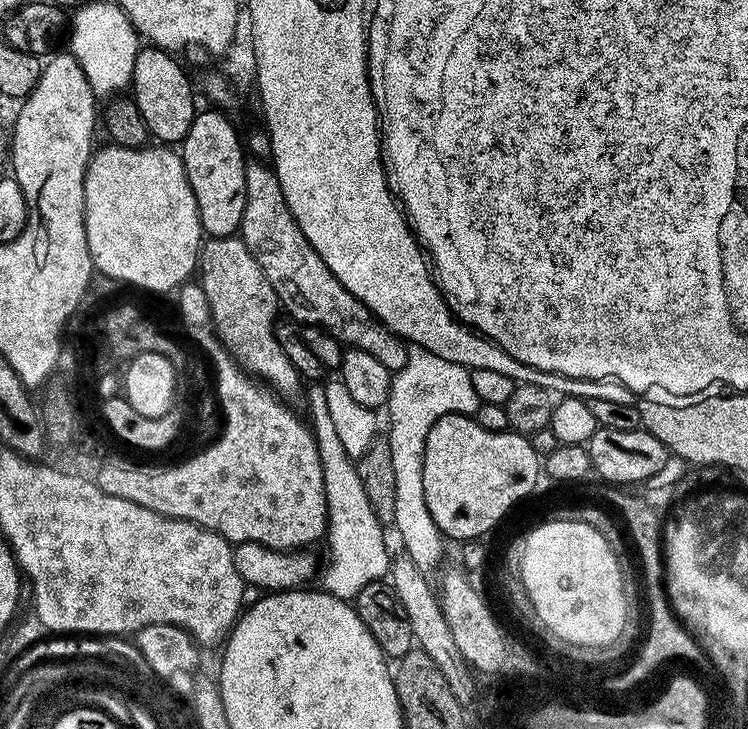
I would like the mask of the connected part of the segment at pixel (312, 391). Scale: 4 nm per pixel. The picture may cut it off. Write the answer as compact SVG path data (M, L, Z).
M320 382L309 383L304 390L305 398L319 461L322 462L323 489L326 490L327 526L324 540L328 544L331 561L328 568L321 571L321 587L340 600L351 601L368 584L383 579L389 573L392 558L385 549L385 527L374 514L355 461L347 454L335 431L327 407L325 385Z

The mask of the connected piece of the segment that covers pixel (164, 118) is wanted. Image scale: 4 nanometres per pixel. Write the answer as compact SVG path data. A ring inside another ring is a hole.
M141 47L134 58L130 85L131 99L135 100L138 114L142 114L149 133L161 145L167 146L176 146L183 142L198 111L196 100L192 97L192 84L188 81L183 66L176 60L179 59L173 53L165 52L163 48Z

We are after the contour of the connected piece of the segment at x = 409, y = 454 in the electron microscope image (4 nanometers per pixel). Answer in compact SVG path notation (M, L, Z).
M409 347L406 366L394 373L392 394L388 398L388 428L386 439L394 461L394 527L402 534L403 551L418 571L432 574L444 560L446 537L438 530L430 510L426 506L426 490L422 490L422 462L426 450L426 438L443 416L472 416L481 404L474 394L474 382L469 369L461 364L446 362L438 354L430 354L425 348Z

